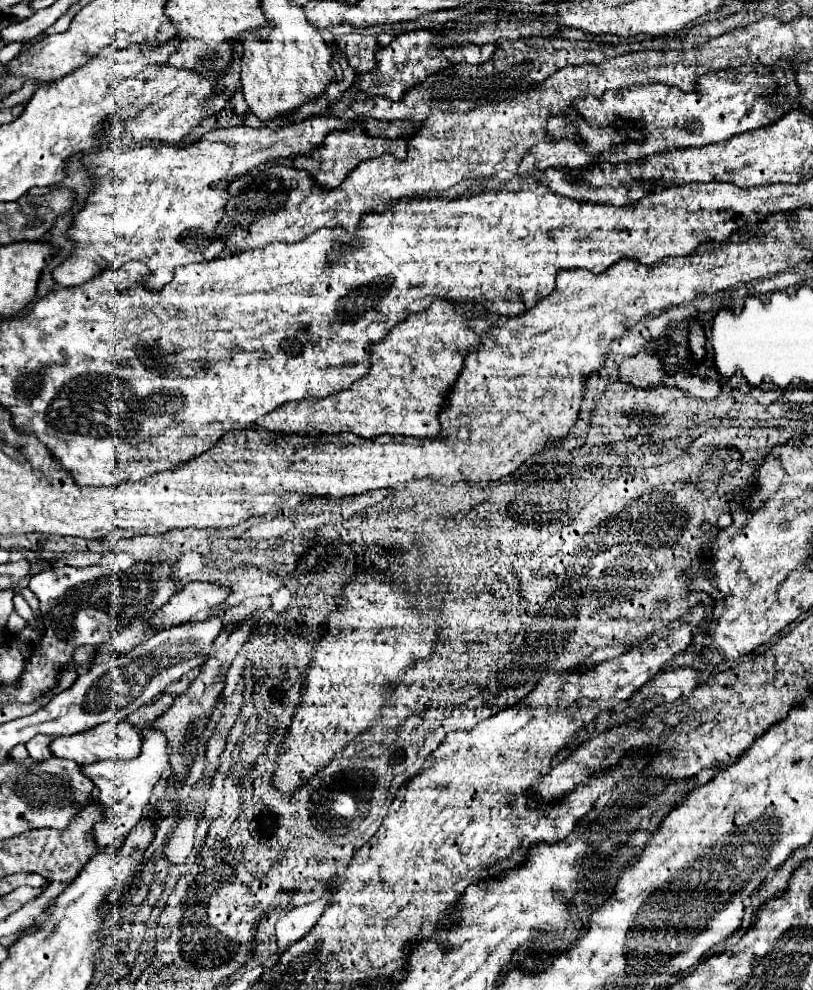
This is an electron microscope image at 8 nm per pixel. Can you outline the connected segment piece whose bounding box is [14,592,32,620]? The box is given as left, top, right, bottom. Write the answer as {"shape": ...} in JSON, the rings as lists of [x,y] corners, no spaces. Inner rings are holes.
{"shape":[[[16,592],[14,594],[14,612],[18,612],[22,618],[32,618],[32,610],[30,610],[30,606],[24,602],[24,598]]]}

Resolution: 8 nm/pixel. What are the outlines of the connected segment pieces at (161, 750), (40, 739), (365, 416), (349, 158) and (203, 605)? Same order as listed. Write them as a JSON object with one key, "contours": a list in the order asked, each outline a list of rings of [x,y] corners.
{"contours":[[[[146,724],[142,726],[142,736],[144,736],[144,744],[142,744],[142,754],[138,758],[104,760],[92,766],[82,766],[84,774],[88,774],[88,778],[92,778],[94,786],[98,788],[98,804],[104,816],[104,820],[92,826],[96,854],[106,854],[110,848],[120,848],[124,844],[126,834],[132,830],[132,826],[136,826],[140,814],[144,814],[144,806],[148,806],[152,798],[152,786],[162,778],[162,772],[170,766],[168,758],[172,754],[172,748],[164,732]]],[[[40,734],[40,736],[36,736],[36,738],[32,738],[28,744],[26,744],[26,748],[28,748],[28,754],[34,758],[34,760],[48,760],[50,756],[52,756],[52,752],[50,752],[50,742],[52,742],[54,738],[50,738],[48,734]]],[[[436,298],[432,306],[426,312],[410,314],[404,322],[396,324],[394,330],[384,338],[384,342],[372,346],[372,368],[370,372],[360,378],[360,382],[354,382],[348,390],[328,396],[328,398],[306,398],[300,402],[288,402],[260,418],[256,424],[264,426],[272,432],[310,432],[320,430],[326,434],[342,434],[342,432],[354,432],[362,438],[374,438],[380,434],[402,434],[402,436],[414,436],[414,438],[436,438],[442,430],[440,426],[440,412],[448,400],[448,394],[452,392],[452,386],[456,378],[460,376],[460,370],[464,368],[464,360],[470,352],[474,352],[480,346],[480,336],[466,324],[466,316],[462,312],[462,306],[448,298]]],[[[356,124],[354,128],[348,128],[348,130],[330,132],[326,136],[326,142],[324,142],[322,148],[314,150],[308,158],[306,156],[296,158],[296,168],[308,170],[324,190],[330,190],[330,188],[336,188],[362,160],[368,160],[368,158],[374,158],[374,156],[380,156],[380,154],[386,154],[386,152],[396,156],[398,160],[404,160],[406,158],[406,140],[404,138],[396,138],[396,140],[374,138],[366,132],[364,126]]],[[[190,582],[186,584],[178,594],[174,594],[156,614],[152,616],[152,622],[156,630],[184,624],[192,620],[200,612],[208,612],[216,604],[224,602],[230,596],[232,588],[224,584],[212,584],[212,582]]]]}

